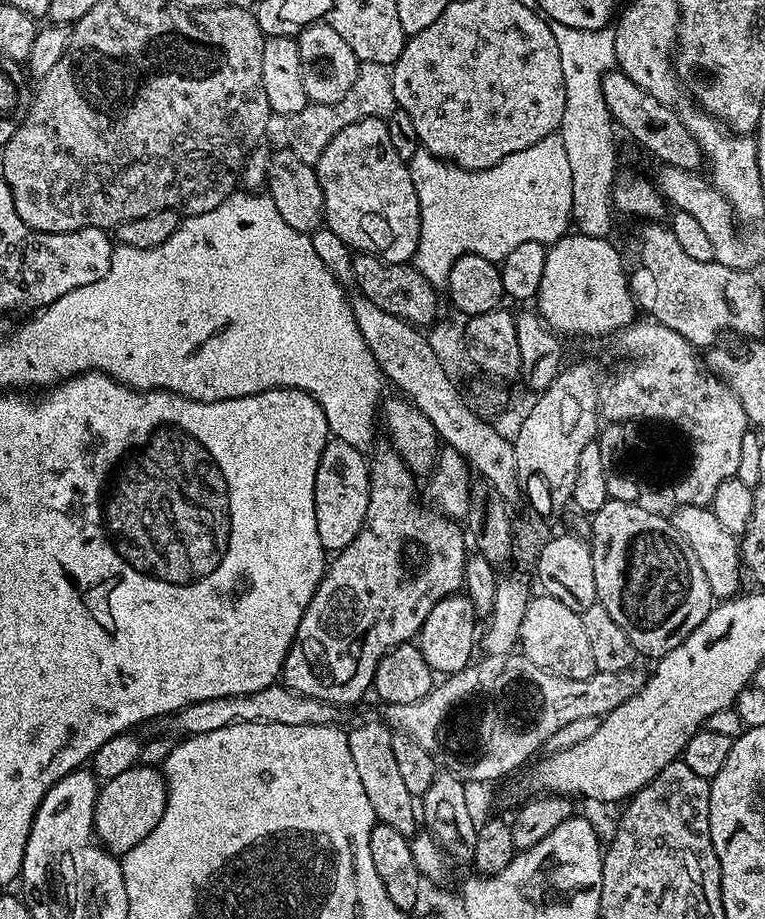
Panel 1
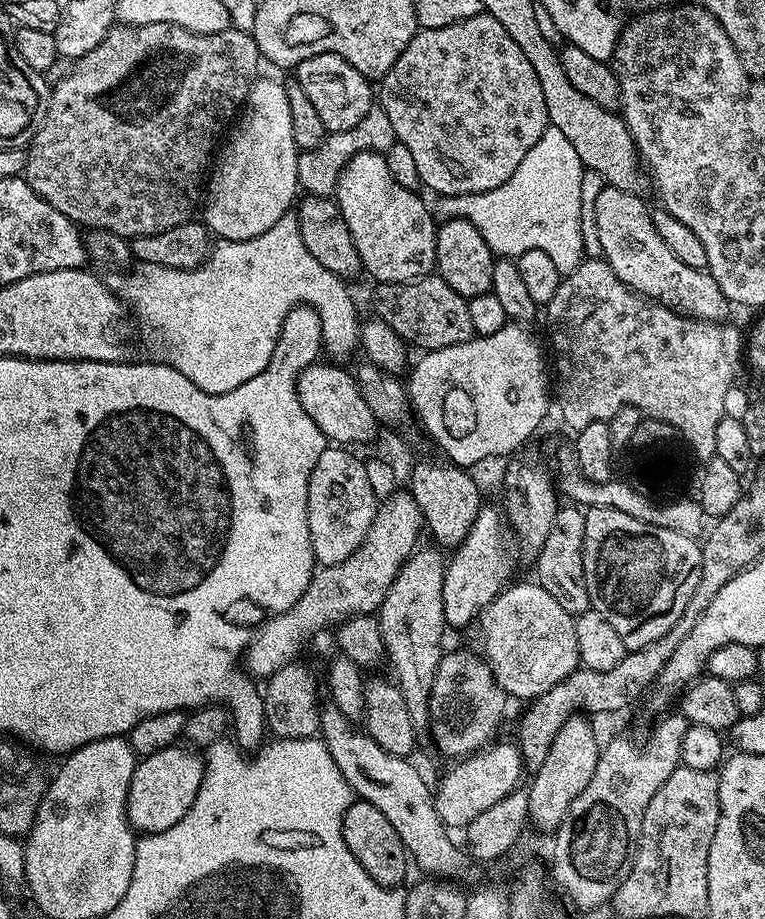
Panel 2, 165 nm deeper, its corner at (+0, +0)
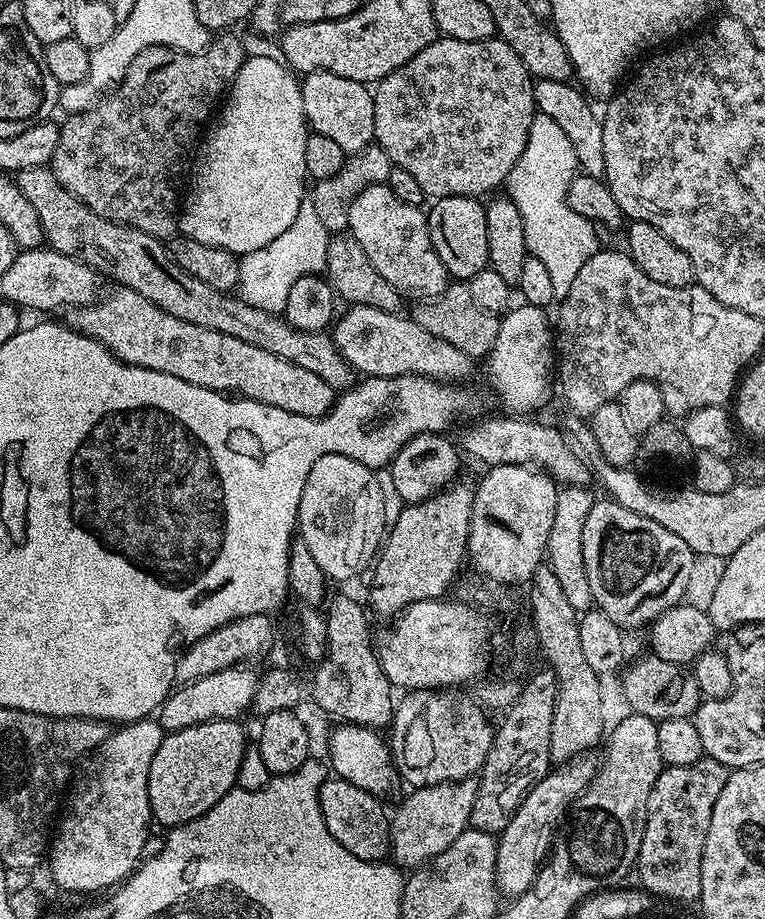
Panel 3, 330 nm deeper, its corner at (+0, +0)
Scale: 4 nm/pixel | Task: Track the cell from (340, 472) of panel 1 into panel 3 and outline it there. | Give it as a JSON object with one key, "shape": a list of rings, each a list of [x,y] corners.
{"shape":[[[326,454],[318,458],[306,478],[306,486],[302,486],[302,502],[298,506],[296,518],[299,539],[306,542],[314,562],[318,562],[329,581],[341,582],[358,575],[375,561],[386,535],[382,518],[382,490],[378,490],[376,472],[353,456]]]}

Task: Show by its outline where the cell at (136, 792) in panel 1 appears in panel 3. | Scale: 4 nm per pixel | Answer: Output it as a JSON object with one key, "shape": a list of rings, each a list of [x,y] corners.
{"shape":[[[239,719],[215,720],[165,735],[150,762],[148,779],[150,810],[157,825],[165,824],[165,829],[171,830],[197,820],[237,787],[238,770],[250,747],[240,723]]]}

